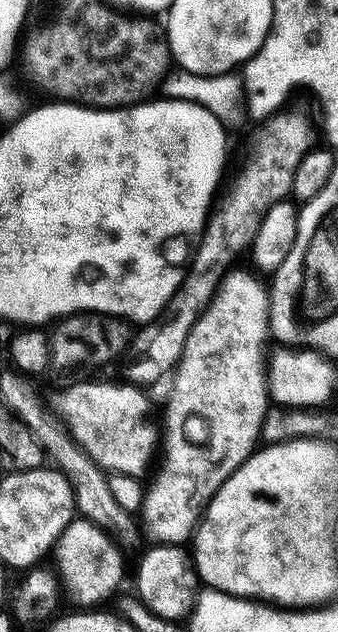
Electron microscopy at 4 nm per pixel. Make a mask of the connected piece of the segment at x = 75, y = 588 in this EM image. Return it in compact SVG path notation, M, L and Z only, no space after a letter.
M85 519L71 521L66 530L58 536L56 567L65 590L67 587L71 595L82 604L79 606L97 606L94 605L97 601L102 601L109 593L117 591L118 584L122 581L122 553L114 546L113 539L115 540L107 530Z

